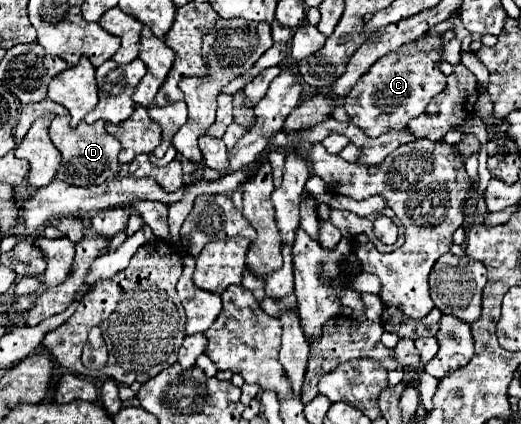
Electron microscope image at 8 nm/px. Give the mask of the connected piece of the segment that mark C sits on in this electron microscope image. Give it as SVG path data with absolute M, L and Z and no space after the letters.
M424 34L380 58L344 98L344 108L352 124L364 130L370 138L376 138L386 130L404 130L408 120L422 114L430 100L446 88L446 76L438 68L442 48L444 42L440 36Z

